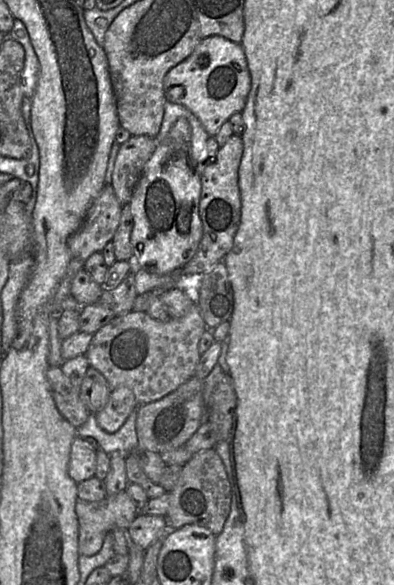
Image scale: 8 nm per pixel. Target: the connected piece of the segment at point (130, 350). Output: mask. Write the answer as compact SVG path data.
M197 304L184 316L171 318L167 322L156 320L145 311L129 311L117 315L93 334L86 357L90 366L102 373L112 389L126 386L133 391L139 404L146 404L174 391L194 375L200 359L199 341L206 329Z

